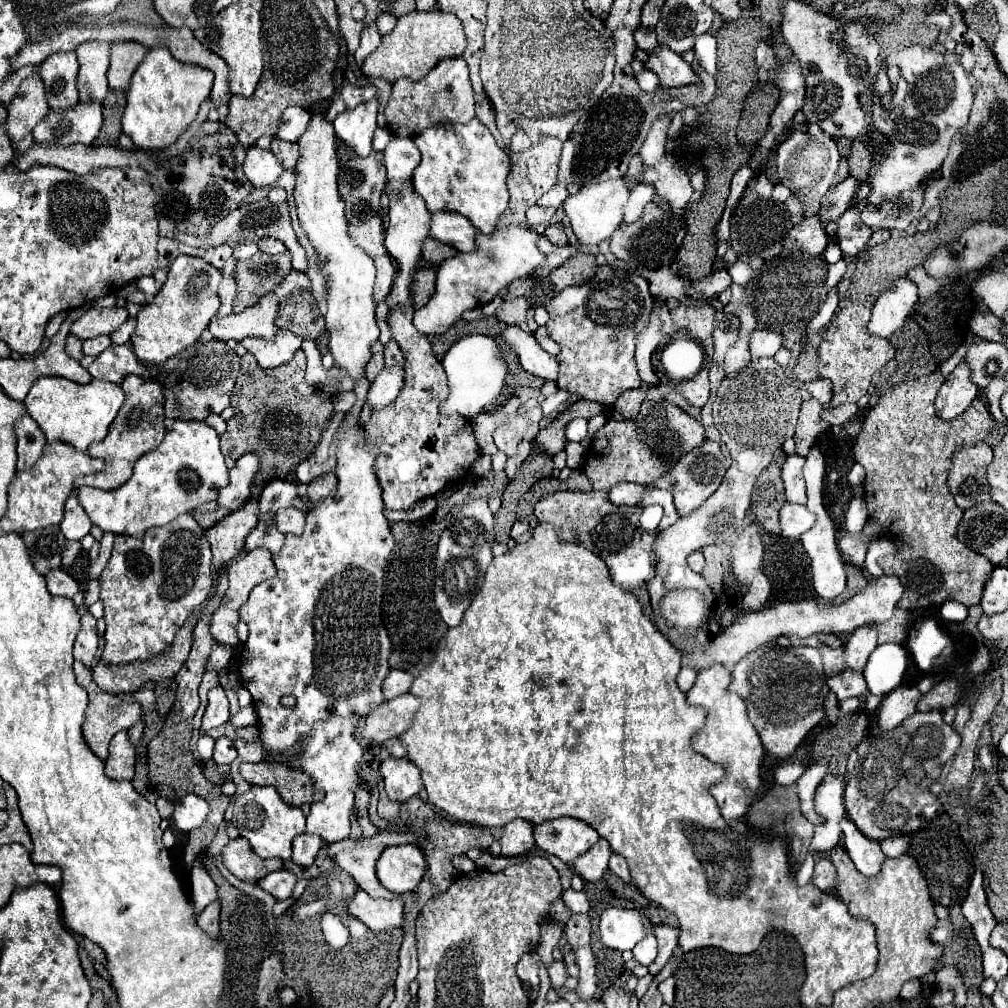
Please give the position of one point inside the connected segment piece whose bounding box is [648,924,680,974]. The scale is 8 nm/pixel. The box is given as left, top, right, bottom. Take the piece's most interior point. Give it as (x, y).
(667, 936)

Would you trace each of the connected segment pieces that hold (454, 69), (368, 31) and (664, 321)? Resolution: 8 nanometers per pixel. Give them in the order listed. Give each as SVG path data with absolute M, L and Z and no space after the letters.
M446 58L438 66L434 66L422 80L414 82L410 78L400 78L392 84L392 94L388 106L384 110L386 126L394 136L418 136L418 132L438 124L438 122L452 122L452 124L468 124L474 118L474 90L468 78L468 66L462 58Z
M370 22L370 24L362 30L360 46L358 46L356 54L354 54L354 58L356 58L356 64L358 64L358 66L362 66L362 60L364 60L372 50L376 50L376 48L380 46L380 38L382 38L382 36L378 34L376 22Z
M662 300L654 302L654 310L650 314L650 324L636 336L636 362L640 378L648 386L658 386L658 376L652 370L652 352L654 348L672 332L672 320L668 306Z

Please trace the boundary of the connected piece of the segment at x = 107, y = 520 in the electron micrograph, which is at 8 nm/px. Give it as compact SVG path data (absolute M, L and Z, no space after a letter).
M174 420L162 444L144 454L134 464L132 478L116 490L82 486L76 492L80 506L92 524L112 534L142 538L152 526L164 526L176 516L218 498L218 490L228 484L228 468L220 452L220 438L212 426L198 420Z

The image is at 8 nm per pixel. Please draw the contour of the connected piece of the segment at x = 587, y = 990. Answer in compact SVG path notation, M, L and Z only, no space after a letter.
M574 948L576 964L580 966L580 978L578 978L578 996L582 1000L590 1000L598 992L598 978L596 978L596 960L592 956L592 950L586 948Z

